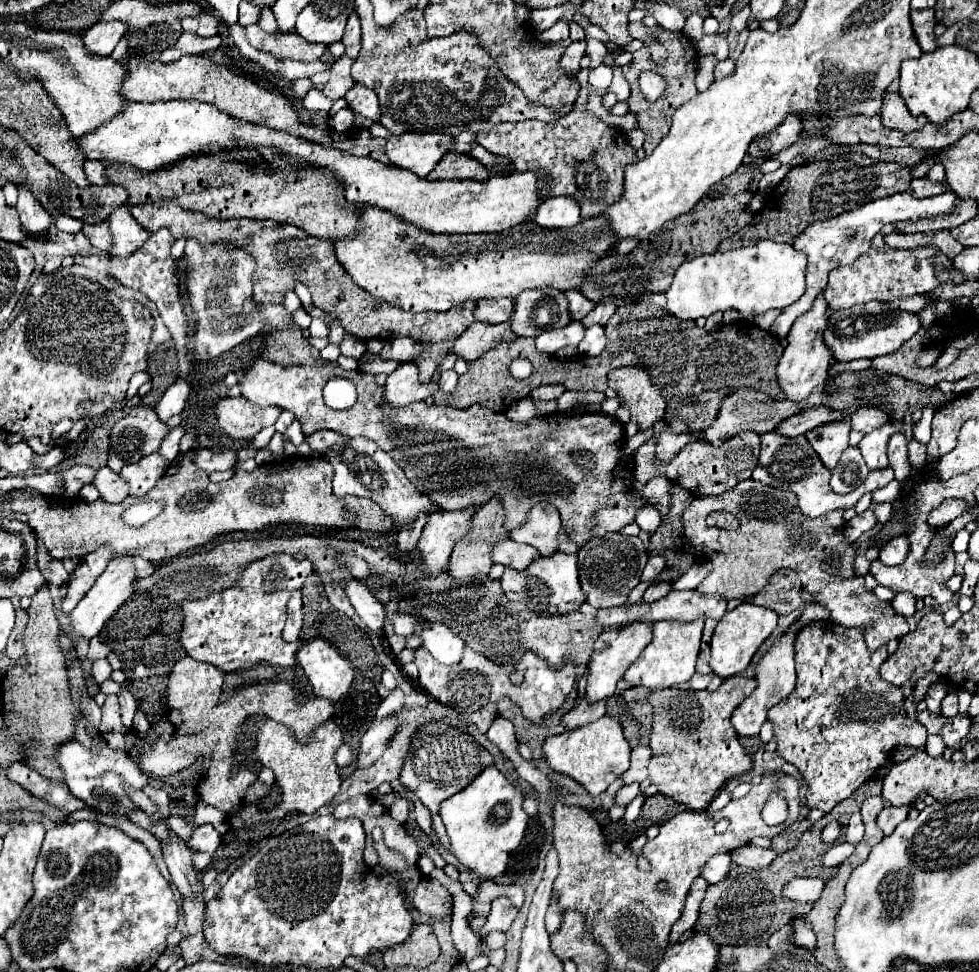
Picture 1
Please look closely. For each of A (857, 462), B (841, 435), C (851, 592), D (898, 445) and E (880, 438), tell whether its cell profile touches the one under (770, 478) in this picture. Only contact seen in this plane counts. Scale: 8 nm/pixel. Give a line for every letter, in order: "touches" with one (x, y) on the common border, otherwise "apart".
A: touches (849, 491)
B: touches (816, 453)
C: touches (795, 499)
D: touches (893, 470)
E: touches (880, 468)

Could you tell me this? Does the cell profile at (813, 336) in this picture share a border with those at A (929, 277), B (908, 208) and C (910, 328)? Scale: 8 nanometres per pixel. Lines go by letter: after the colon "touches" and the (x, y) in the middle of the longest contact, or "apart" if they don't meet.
A: touches (825, 300)
B: touches (796, 319)
C: touches (824, 342)

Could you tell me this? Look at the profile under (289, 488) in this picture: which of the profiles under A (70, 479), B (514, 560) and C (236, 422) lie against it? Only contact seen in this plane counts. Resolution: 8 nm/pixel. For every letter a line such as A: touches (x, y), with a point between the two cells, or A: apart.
A: touches (69, 496)
B: apart
C: apart

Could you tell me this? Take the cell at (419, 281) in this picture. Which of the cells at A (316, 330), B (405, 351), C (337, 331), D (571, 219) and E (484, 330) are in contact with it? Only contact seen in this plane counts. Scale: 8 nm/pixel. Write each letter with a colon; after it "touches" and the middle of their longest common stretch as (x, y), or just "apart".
A: apart
B: apart
C: apart
D: touches (555, 227)
E: apart

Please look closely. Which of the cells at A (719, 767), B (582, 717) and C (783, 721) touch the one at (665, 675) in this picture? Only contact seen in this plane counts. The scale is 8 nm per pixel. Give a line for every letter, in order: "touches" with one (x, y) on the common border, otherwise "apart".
A: touches (662, 688)
B: apart
C: apart

